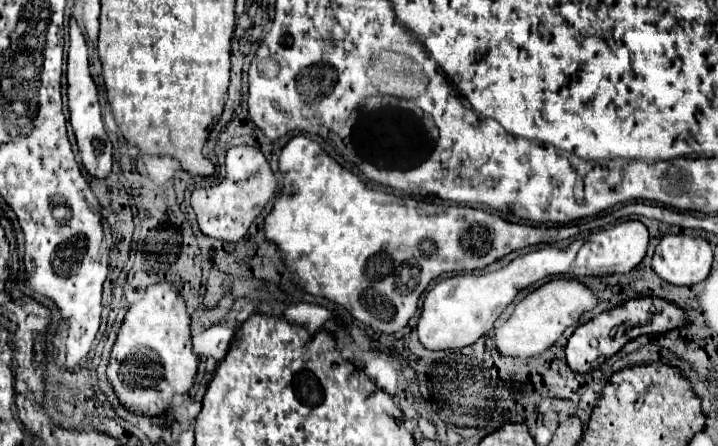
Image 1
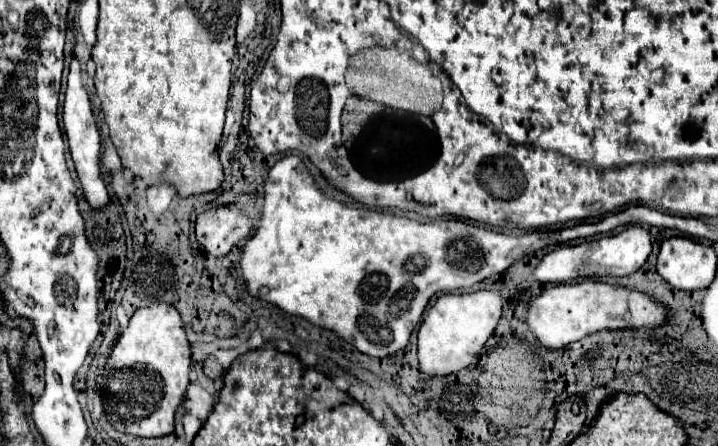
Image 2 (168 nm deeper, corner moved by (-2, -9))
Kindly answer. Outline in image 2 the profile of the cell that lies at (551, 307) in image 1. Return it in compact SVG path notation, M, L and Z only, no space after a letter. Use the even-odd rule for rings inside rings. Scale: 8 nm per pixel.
M586 279L576 285L548 287L538 295L528 311L526 325L536 335L538 343L556 351L600 329L638 329L656 327L666 321L666 307L656 303L646 293Z

